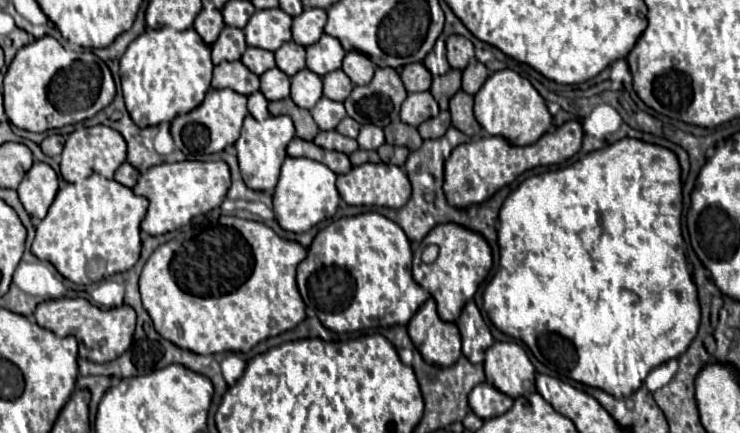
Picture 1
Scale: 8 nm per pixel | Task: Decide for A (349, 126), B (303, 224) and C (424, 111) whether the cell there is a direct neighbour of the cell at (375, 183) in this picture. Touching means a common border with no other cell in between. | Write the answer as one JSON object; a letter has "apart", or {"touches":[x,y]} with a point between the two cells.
{"A":"apart","B":{"touches":[337,189]},"C":"apart"}

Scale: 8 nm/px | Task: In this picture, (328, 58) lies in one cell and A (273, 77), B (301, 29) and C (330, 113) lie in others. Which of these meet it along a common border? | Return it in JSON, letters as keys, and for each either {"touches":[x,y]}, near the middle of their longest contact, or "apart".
{"A":"apart","B":{"touches":[316,41]},"C":"apart"}

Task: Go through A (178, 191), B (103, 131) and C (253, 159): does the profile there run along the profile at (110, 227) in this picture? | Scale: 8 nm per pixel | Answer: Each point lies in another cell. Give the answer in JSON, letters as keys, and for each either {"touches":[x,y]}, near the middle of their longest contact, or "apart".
{"A":{"touches":[146,209]},"B":{"touches":[89,174]},"C":"apart"}

